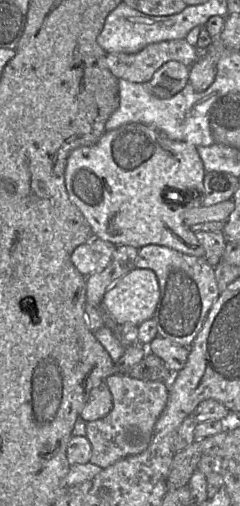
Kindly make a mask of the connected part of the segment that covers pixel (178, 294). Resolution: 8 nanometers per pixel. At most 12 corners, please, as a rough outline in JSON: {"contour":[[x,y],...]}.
{"contour":[[156,244],[135,267],[160,295],[158,336],[189,348],[220,294],[214,267]]}

